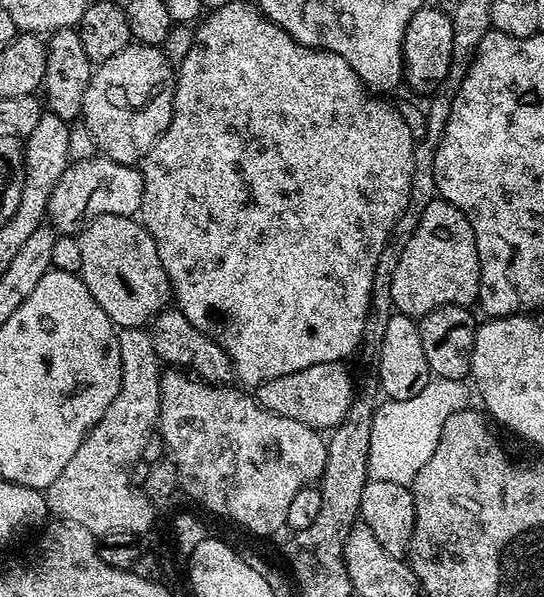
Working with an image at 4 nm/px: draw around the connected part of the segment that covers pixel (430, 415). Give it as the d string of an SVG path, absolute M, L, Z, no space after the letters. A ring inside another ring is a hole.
M431 377L428 385L416 393L416 397L408 397L408 401L392 399L384 402L375 412L371 426L371 445L367 457L369 478L413 484L416 473L424 469L428 457L432 457L440 441L444 421L448 421L454 411L463 410L469 404L466 403L470 399L466 385L461 379Z

